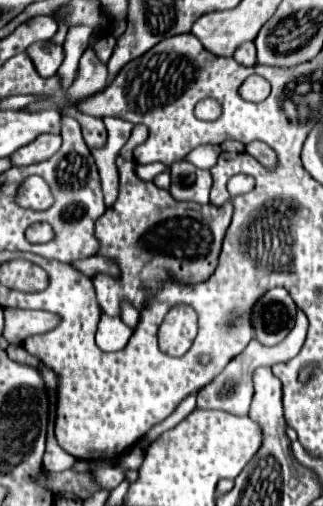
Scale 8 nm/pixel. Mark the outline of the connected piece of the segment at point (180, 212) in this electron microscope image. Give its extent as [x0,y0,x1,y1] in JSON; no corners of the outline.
[92,157,232,317]

